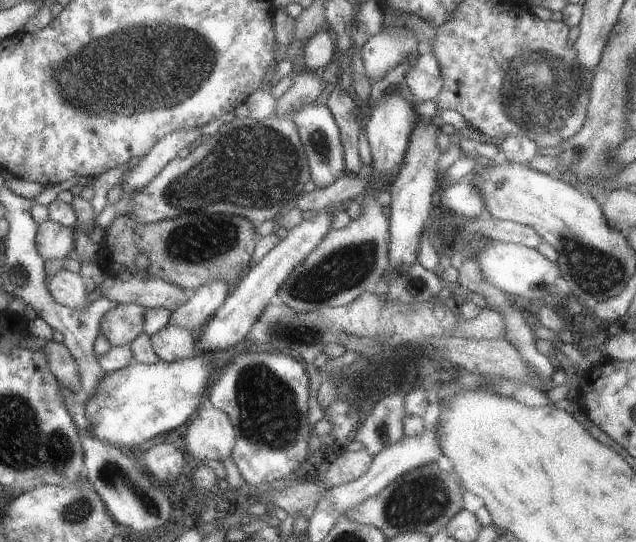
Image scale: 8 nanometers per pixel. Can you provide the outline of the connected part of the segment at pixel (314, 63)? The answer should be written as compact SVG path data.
M318 30L302 48L300 56L304 58L306 70L324 70L332 56L338 56L336 42L330 30Z

